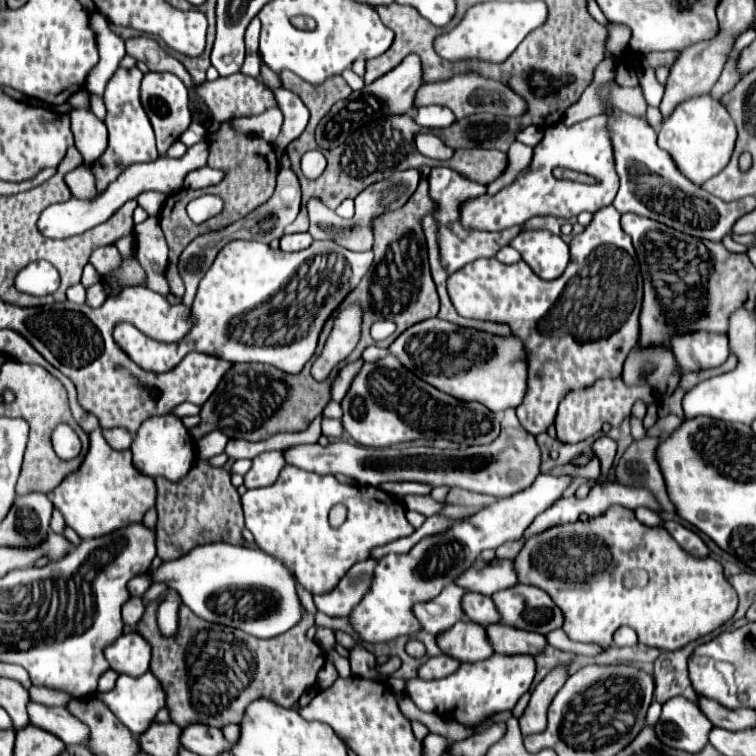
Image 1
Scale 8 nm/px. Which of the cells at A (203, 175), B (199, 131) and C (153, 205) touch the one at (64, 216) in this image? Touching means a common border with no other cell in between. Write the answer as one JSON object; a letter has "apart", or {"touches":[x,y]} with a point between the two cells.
{"A":{"touches":[191,171]},"B":{"touches":[197,143]},"C":{"touches":[153,190]}}

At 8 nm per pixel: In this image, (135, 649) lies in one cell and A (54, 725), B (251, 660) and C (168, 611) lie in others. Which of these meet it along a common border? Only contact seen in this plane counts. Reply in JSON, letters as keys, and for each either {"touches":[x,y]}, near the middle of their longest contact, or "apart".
{"A":"apart","B":{"touches":[149,644]},"C":"apart"}

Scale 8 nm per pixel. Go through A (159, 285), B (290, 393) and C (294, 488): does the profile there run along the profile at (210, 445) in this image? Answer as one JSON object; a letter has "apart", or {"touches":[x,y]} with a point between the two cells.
{"A":"apart","B":{"touches":[211,431]},"C":"apart"}

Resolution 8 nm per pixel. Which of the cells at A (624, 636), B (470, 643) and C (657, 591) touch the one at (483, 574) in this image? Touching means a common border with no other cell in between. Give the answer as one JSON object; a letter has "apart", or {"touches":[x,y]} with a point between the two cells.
{"A":"apart","B":"apart","C":{"touches":[515,571]}}

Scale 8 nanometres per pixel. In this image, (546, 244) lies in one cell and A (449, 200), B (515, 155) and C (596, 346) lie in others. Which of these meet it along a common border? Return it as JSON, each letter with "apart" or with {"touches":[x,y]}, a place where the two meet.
{"A":{"touches":[514,236]},"B":"apart","C":{"touches":[541,277]}}

